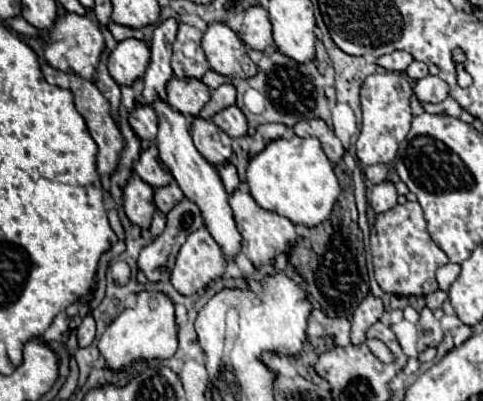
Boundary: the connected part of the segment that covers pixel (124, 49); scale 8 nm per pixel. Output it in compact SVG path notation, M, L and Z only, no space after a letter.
M126 39L116 45L108 57L108 71L118 85L132 85L146 73L146 63L150 63L150 49L144 41Z

